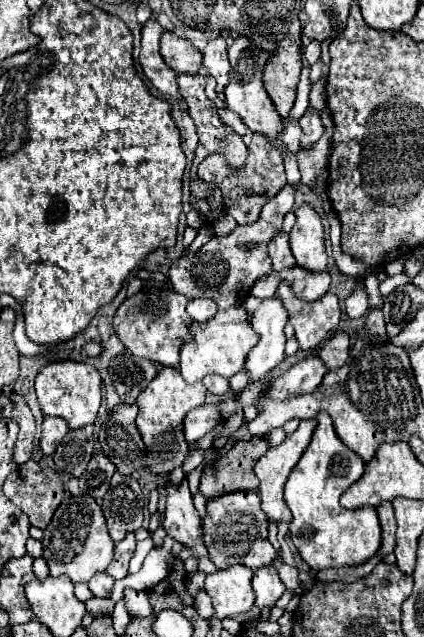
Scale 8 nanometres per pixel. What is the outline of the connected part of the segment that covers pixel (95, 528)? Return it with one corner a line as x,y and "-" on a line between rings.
65,491
65,499
55,511
43,537
43,557
49,565
49,575
67,575
73,583
87,583
97,571
107,569
113,561
113,549
115,543
109,539
99,503
91,495
71,495

